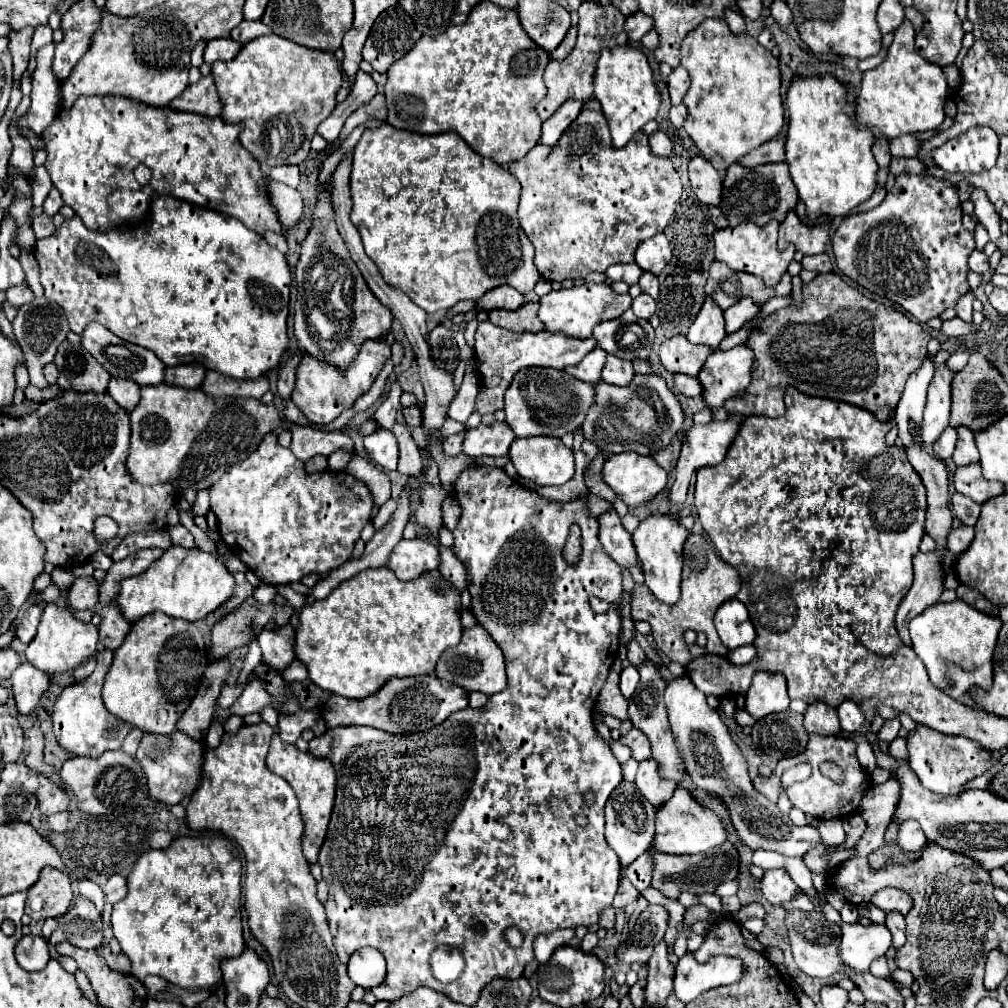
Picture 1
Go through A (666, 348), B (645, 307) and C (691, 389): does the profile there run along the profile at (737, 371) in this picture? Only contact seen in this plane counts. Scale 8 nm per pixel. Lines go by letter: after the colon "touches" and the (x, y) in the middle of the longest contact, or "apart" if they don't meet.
A: touches (704, 362)
B: apart
C: touches (700, 385)

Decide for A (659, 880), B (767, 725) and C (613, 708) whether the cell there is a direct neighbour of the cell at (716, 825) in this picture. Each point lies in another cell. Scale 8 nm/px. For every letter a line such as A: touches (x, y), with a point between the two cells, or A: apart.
A: touches (689, 855)
B: apart
C: apart

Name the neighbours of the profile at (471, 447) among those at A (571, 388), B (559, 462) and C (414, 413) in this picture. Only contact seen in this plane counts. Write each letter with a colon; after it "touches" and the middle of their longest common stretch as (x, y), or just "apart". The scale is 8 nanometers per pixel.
A: touches (510, 428)
B: touches (510, 446)
C: apart

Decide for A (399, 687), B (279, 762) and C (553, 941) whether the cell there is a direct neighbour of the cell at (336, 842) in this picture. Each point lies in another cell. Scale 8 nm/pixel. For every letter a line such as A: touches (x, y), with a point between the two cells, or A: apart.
A: touches (398, 733)
B: touches (334, 798)
C: touches (547, 932)

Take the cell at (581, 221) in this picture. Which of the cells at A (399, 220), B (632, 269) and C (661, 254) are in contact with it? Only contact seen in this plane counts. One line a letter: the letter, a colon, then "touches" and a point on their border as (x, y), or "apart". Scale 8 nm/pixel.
A: touches (518, 220)
B: touches (618, 263)
C: touches (643, 241)

